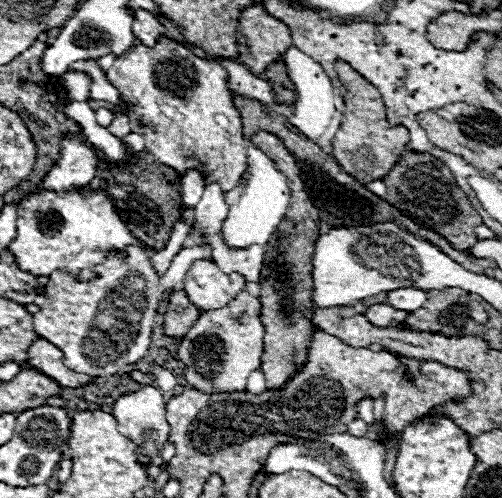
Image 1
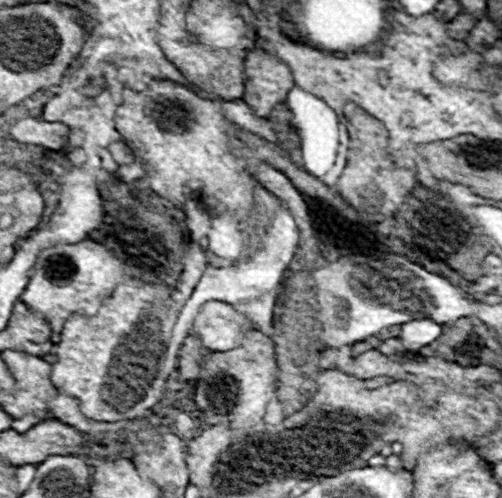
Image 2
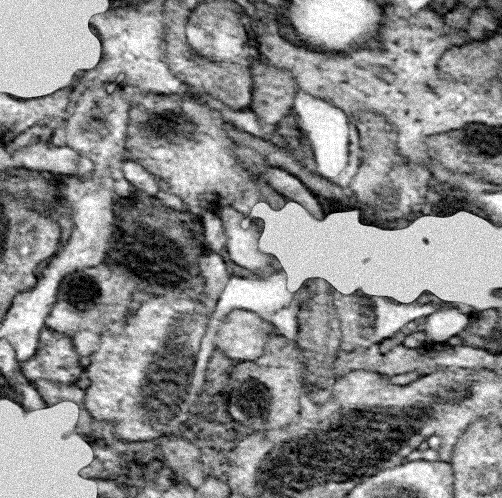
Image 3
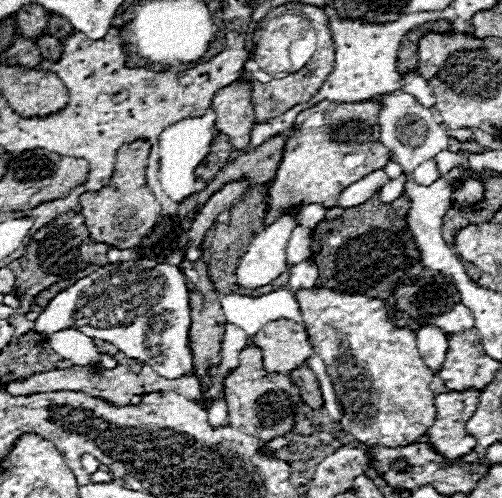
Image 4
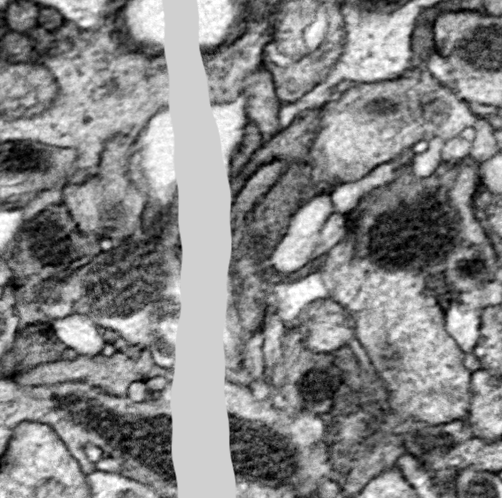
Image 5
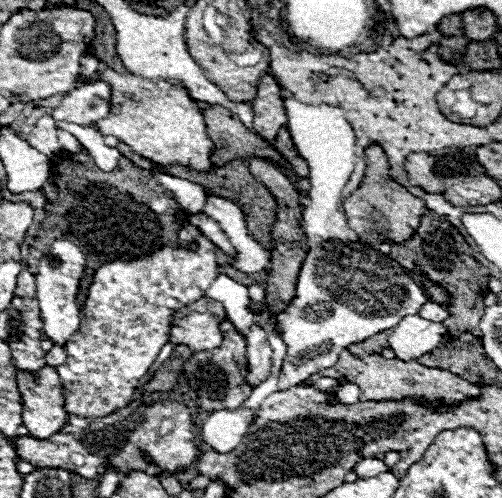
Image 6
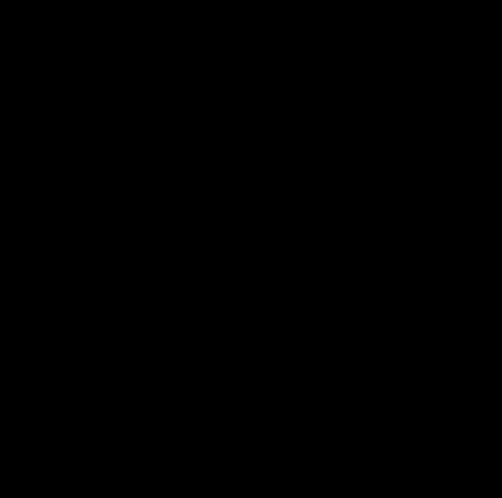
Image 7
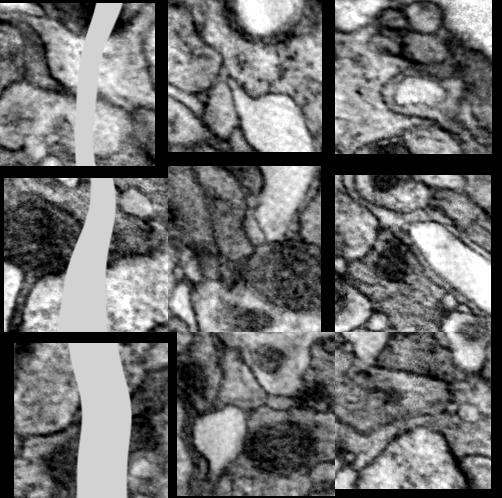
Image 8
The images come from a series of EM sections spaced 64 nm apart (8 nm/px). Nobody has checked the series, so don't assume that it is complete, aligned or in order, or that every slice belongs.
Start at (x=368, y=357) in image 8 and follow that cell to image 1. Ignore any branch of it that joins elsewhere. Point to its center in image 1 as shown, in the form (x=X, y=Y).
(x=404, y=299)

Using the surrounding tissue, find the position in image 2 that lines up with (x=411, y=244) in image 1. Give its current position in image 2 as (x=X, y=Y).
(x=423, y=277)

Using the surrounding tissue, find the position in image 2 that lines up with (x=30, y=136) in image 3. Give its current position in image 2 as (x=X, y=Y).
(x=21, y=108)

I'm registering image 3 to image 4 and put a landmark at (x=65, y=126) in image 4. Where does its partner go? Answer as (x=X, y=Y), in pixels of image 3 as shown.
(x=440, y=103)

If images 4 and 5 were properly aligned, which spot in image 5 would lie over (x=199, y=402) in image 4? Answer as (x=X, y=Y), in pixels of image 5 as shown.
(x=243, y=385)

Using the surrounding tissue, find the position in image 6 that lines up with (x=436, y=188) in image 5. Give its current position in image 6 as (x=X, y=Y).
(x=96, y=183)

